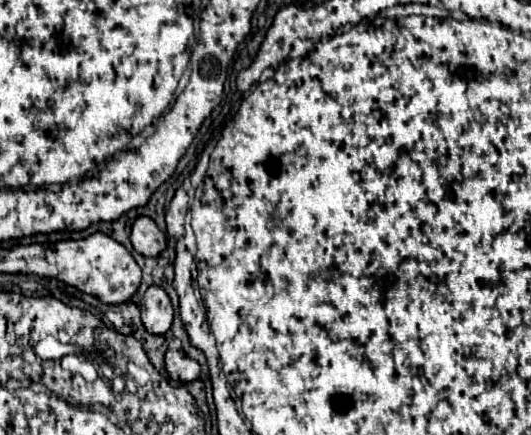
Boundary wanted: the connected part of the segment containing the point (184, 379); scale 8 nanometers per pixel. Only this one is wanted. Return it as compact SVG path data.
M167 351L165 367L167 367L169 377L179 383L189 383L199 377L199 363L187 357L183 351Z

